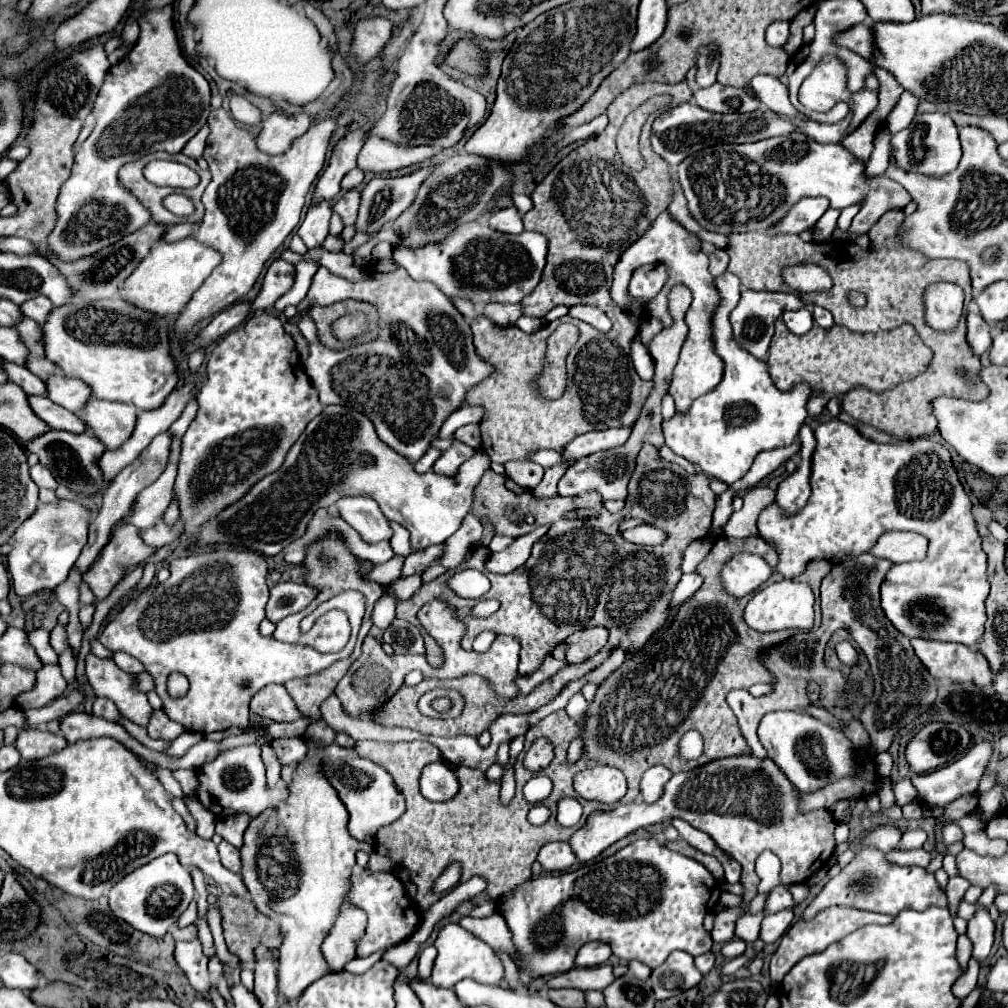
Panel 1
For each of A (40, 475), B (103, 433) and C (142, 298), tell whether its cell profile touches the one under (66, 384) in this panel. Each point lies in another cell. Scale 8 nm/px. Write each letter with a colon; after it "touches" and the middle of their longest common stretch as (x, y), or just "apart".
A: apart
B: touches (84, 405)
C: apart

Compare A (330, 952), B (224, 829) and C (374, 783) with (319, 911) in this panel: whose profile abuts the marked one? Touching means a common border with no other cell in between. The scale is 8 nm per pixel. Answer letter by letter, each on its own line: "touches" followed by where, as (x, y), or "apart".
A: touches (327, 934)
B: touches (243, 834)
C: touches (340, 801)

